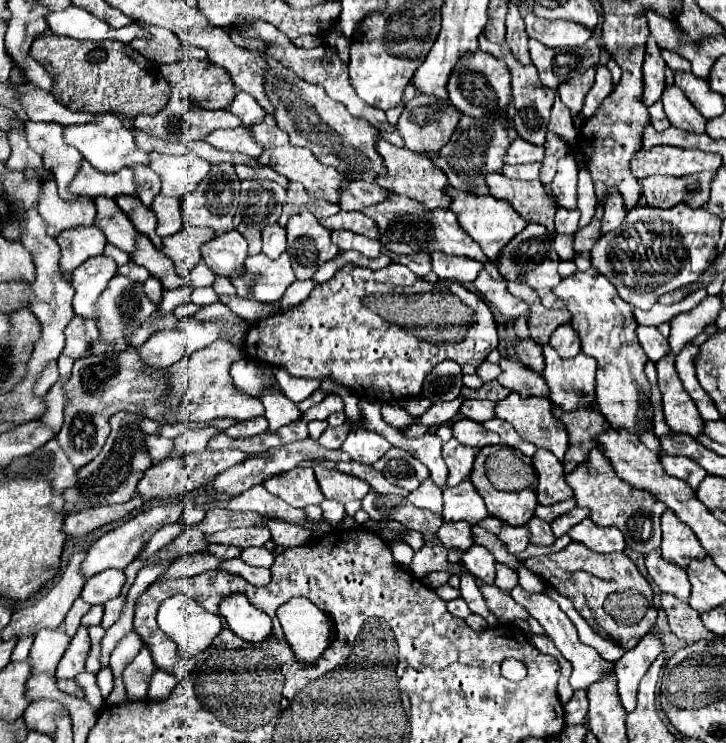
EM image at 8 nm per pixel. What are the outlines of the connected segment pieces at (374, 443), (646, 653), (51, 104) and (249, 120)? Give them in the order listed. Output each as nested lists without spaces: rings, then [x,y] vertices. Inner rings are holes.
[[[358,427],[348,435],[348,439],[342,445],[342,451],[346,451],[354,461],[360,461],[364,465],[372,465],[390,447],[392,445],[388,445],[388,441],[384,441],[384,437],[380,437],[378,433]]]
[[[648,633],[646,637],[640,639],[640,643],[626,651],[618,661],[616,661],[616,675],[618,675],[618,693],[622,699],[622,705],[626,713],[632,713],[636,709],[636,693],[638,693],[638,683],[648,671],[650,663],[660,655],[662,647],[660,641]]]
[[[30,83],[20,85],[20,103],[28,111],[28,117],[32,121],[46,121],[46,123],[58,123],[58,125],[68,127],[68,125],[92,123],[96,119],[94,113],[68,111],[50,93],[44,93]]]
[[[240,91],[236,93],[236,101],[232,101],[230,111],[236,113],[246,127],[262,121],[266,115],[266,111],[258,105],[258,101],[254,97],[248,97],[248,93],[240,93]]]

